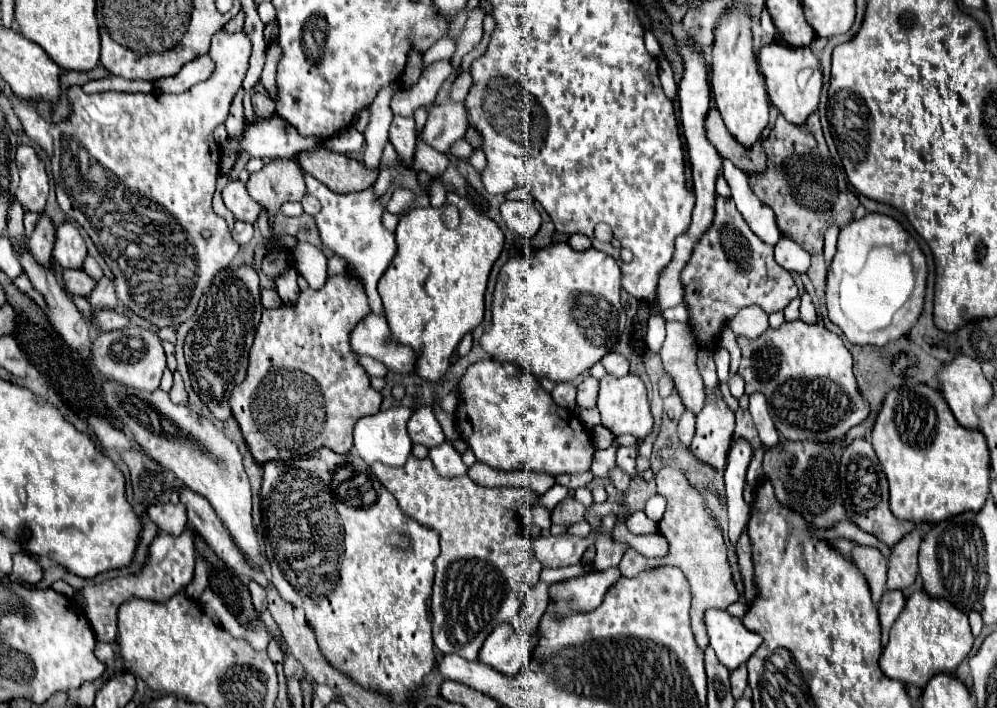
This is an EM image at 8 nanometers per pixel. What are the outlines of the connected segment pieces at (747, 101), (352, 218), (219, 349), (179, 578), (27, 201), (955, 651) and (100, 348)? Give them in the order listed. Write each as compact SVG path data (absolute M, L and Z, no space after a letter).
M732 5L732 9L722 15L716 27L716 39L712 47L712 95L716 107L730 131L730 135L746 149L752 149L754 143L762 137L762 131L768 125L768 93L762 73L758 71L758 59L752 47L750 35L750 17L742 5Z
M306 173L306 181L308 181L308 193L318 197L322 203L322 211L316 215L316 227L320 231L322 243L332 253L344 257L348 261L350 271L364 279L364 287L368 293L368 305L370 305L372 313L384 315L384 307L382 307L376 285L396 253L396 237L394 237L394 233L386 231L382 225L384 207L380 205L378 197L372 193L372 189L364 189L364 191L356 191L356 193L334 193L332 189L328 189L322 181L318 181L310 173Z
M242 263L238 267L222 269L210 289L206 291L206 309L204 315L194 323L184 341L184 355L190 369L190 379L194 391L208 405L210 413L226 421L232 415L228 397L234 385L246 377L248 351L254 343L254 333L262 317L260 303L260 277L254 271L252 263Z
M184 529L182 535L162 535L158 533L150 545L150 557L142 571L128 575L128 577L114 577L106 579L98 585L88 585L80 593L86 599L84 613L98 637L98 641L114 643L118 637L116 613L118 607L134 597L150 599L150 601L168 601L174 593L184 589L194 577L194 563L196 563L196 545L194 545L194 531Z
M20 145L16 155L16 165L20 173L16 199L24 209L42 213L48 197L48 175L44 161L40 161L40 157L30 145Z
M924 591L912 593L906 601L902 615L890 629L890 641L882 651L880 669L890 679L926 687L938 673L954 673L960 661L970 653L974 643L968 615L958 611L952 603L940 597L928 597Z
M128 325L118 331L104 331L94 335L92 347L92 363L110 379L120 381L130 387L138 387L144 391L154 391L160 385L162 373L166 369L166 355L158 335L150 329L142 329L138 325Z

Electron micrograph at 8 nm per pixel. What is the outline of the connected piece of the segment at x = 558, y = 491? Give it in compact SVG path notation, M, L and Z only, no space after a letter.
M556 483L556 485L554 485L552 489L548 489L546 493L539 494L537 501L530 503L528 507L531 508L535 504L538 504L552 511L552 509L554 509L554 507L556 507L556 505L558 505L558 503L560 503L560 501L562 501L566 495L568 495L568 489Z

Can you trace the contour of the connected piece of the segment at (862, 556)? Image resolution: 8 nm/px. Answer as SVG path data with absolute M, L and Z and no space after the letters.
M854 545L852 549L852 561L856 567L864 573L870 589L872 589L872 601L878 603L882 593L886 591L886 557L876 549L876 547L864 547L864 545Z

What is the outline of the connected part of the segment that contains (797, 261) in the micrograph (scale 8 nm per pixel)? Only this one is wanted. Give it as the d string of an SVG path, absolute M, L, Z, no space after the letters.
M780 237L774 245L774 259L790 273L806 273L810 267L810 253L804 251L800 245L796 245L788 237Z

